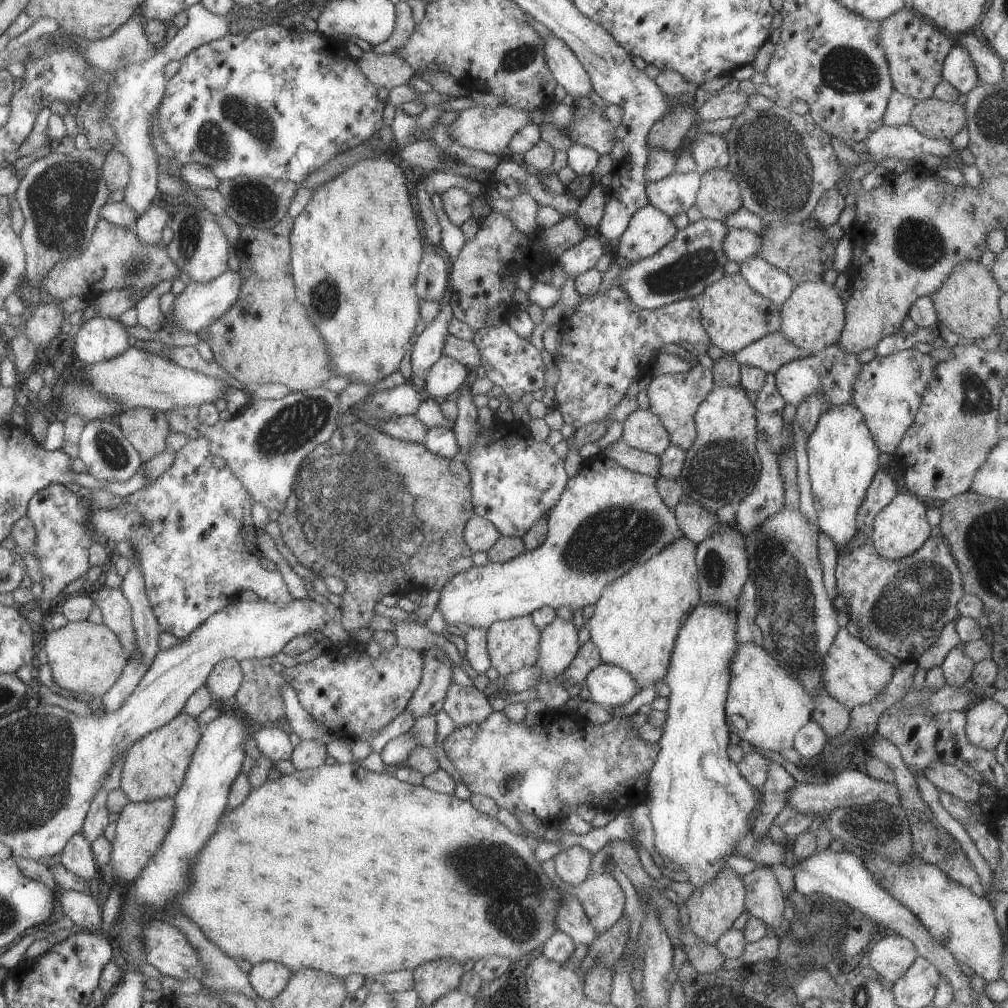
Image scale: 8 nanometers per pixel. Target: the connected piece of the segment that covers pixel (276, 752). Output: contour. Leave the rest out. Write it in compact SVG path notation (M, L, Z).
M251 725L250 736L255 740L259 752L272 762L290 758L291 742L289 742L289 735L283 730Z

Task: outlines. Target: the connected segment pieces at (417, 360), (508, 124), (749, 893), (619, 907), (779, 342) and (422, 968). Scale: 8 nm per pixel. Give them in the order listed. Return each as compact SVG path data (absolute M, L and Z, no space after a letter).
M446 299L439 305L440 310L434 320L427 324L421 334L413 338L410 348L410 367L415 376L424 378L429 367L442 356L441 349L448 335L448 322L453 316Z
M478 104L477 107L461 110L455 121L448 126L449 134L462 147L502 155L508 150L510 138L525 125L531 123L529 113L510 107L509 105L498 105L491 108L487 105Z
M770 866L755 868L746 875L740 876L744 882L746 897L744 905L750 916L762 920L772 934L779 938L788 929L789 920L782 918L783 903L779 884Z
M594 873L575 886L558 884L561 890L579 899L596 933L605 932L624 914L624 892L610 873Z
M775 331L730 355L740 366L754 366L774 374L780 366L810 354L792 345L781 331Z
M435 959L421 963L412 971L413 990L428 1007L435 999L458 988L464 973L461 967L462 964L453 959Z

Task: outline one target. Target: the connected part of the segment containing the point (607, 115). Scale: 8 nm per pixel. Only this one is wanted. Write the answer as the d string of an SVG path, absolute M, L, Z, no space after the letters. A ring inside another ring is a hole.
M603 100L604 107L592 108L574 105L572 127L567 135L572 143L593 148L600 156L610 153L614 145L614 132L622 117L622 108Z

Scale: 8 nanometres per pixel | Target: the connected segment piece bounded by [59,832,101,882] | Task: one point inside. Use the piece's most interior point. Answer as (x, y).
(76, 856)

